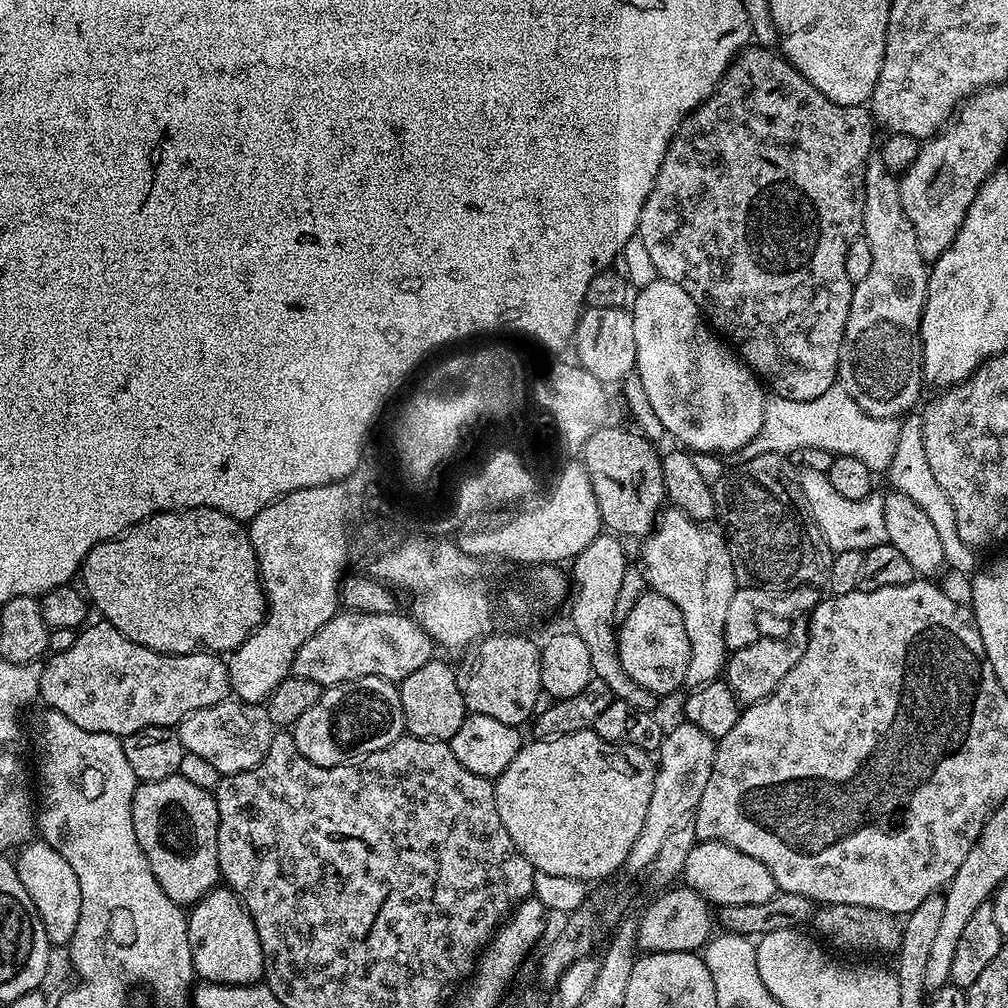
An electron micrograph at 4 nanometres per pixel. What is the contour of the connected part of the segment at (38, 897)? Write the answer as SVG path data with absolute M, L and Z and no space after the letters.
M33 838L23 845L15 853L14 863L22 886L26 886L26 894L30 894L46 926L48 943L53 946L71 944L74 930L78 930L78 914L82 914L82 886L78 874L74 874L74 866L70 866L70 862L42 838Z

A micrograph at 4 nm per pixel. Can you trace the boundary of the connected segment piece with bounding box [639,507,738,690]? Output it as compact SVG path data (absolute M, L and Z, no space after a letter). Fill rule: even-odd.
M669 507L667 511L657 519L656 527L643 537L644 549L640 552L639 563L647 587L670 598L670 602L682 610L686 638L690 638L690 666L686 666L684 682L695 690L721 679L725 671L730 655L724 642L726 614L738 587L737 571L728 553L728 542L717 529L715 532L712 526L692 520L678 508Z

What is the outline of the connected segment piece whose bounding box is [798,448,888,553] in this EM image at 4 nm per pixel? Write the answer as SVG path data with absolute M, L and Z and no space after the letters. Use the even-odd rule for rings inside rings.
M805 448L802 452L804 464L808 469L804 473L799 473L798 479L800 489L804 495L806 511L814 525L815 531L822 537L826 543L832 547L833 553L845 552L846 550L858 550L867 552L868 549L878 546L887 541L886 518L884 517L883 503L865 502L863 500L851 500L842 498L834 486L830 486L828 481L828 471L833 453L826 450L814 450Z

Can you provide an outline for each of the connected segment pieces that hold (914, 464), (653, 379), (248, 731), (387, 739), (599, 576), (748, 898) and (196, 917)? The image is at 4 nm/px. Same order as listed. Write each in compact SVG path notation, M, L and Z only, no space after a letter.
M908 414L900 420L900 441L896 447L896 468L895 487L905 492L911 500L918 502L926 514L930 514L930 522L934 522L934 530L938 530L938 539L942 542L945 561L950 565L953 572L975 573L978 568L976 564L977 553L967 548L958 538L958 522L954 518L954 506L950 506L950 498L946 498L946 490L938 486L938 478L930 471L930 462L926 462L926 446L922 446L921 417L916 414Z
M657 278L639 289L631 301L630 311L634 318L634 372L640 377L642 386L646 386L646 398L650 398L654 414L658 414L673 441L696 454L739 453L740 448L762 430L766 392L756 373L709 327L694 298L690 298L682 286L674 286L674 282Z
M229 698L221 704L194 710L180 721L178 731L185 752L198 754L201 758L206 758L206 762L213 764L214 770L233 776L264 761L266 750L270 750L274 725L268 716L267 707Z
M363 676L354 678L350 682L325 687L321 691L318 702L314 702L314 706L310 706L310 710L306 710L306 714L302 714L302 718L298 718L298 722L291 729L300 753L310 758L310 762L327 768L350 764L368 756L371 752L382 750L400 739L405 732L399 687L393 681L377 676Z
M601 534L586 546L586 550L574 557L570 567L570 605L572 604L571 631L586 642L590 649L590 666L592 675L597 680L610 686L613 697L622 702L630 702L630 706L640 708L643 712L652 712L658 697L650 690L638 686L630 674L622 668L618 654L618 621L616 607L618 606L618 590L622 586L622 574L630 567L630 560L624 557L621 537L615 534Z
M717 840L696 843L684 863L682 880L712 906L766 902L774 898L778 891L774 874L770 874L770 870L766 870L758 858L750 858L750 854L742 854L742 850L734 850L734 846Z
M217 886L191 905L187 913L190 954L196 976L210 984L259 984L264 980L264 955L258 942L258 930L241 902L240 897L227 886Z

